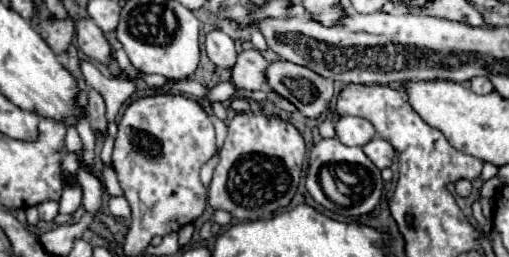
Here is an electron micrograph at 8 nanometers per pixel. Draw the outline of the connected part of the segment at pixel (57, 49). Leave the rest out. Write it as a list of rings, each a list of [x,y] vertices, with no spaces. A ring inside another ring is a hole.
[[[71,16],[63,18],[63,20],[45,20],[43,22],[43,30],[47,34],[45,42],[53,48],[55,54],[65,54],[65,50],[69,48],[73,36],[75,36],[75,22]]]

